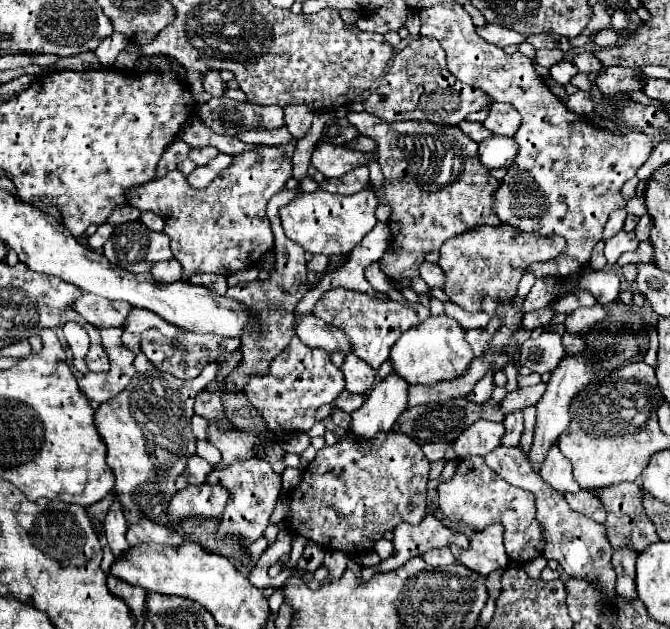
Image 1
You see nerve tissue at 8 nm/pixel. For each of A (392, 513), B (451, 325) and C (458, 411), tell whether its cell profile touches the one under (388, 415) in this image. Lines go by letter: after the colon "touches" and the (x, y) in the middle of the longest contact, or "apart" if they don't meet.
A: touches (382, 433)
B: touches (401, 377)
C: touches (398, 417)

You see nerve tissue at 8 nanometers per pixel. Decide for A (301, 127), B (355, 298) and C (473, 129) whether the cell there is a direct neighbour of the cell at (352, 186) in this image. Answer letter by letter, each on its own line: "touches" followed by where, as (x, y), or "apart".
A: apart
B: apart
C: apart

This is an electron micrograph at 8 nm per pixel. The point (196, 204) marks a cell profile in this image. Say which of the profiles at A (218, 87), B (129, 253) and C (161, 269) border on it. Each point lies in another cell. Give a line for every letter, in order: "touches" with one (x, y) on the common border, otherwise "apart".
A: apart
B: touches (169, 243)
C: touches (180, 266)

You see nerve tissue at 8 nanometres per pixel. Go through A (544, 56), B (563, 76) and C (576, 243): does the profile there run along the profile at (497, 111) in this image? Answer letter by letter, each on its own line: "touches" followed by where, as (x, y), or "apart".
A: apart
B: apart
C: touches (516, 111)

